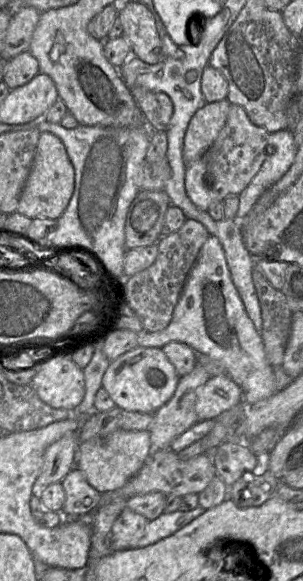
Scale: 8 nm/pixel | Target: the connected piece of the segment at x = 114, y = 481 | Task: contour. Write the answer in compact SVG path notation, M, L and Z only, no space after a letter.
M118 430L107 437L94 437L77 448L75 467L84 474L87 482L99 493L112 492L124 486L144 465L149 457L148 431Z

